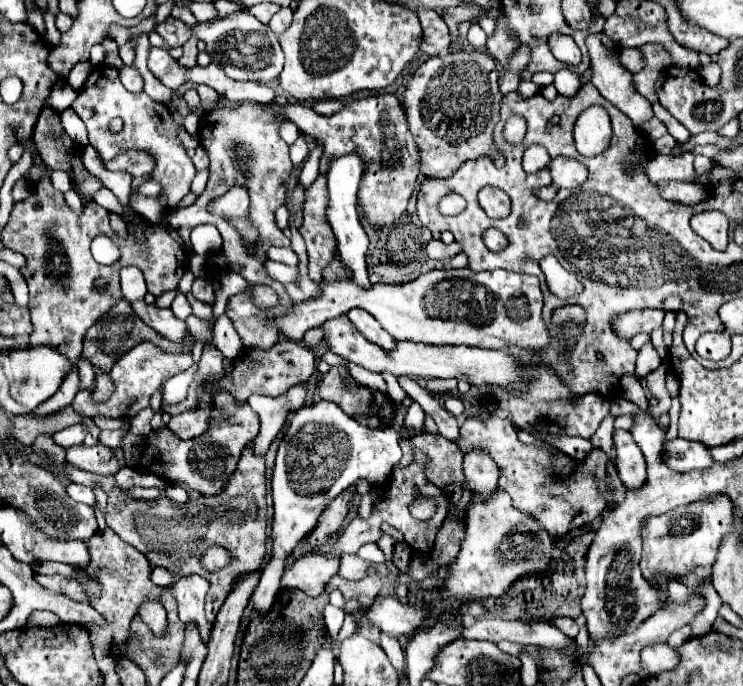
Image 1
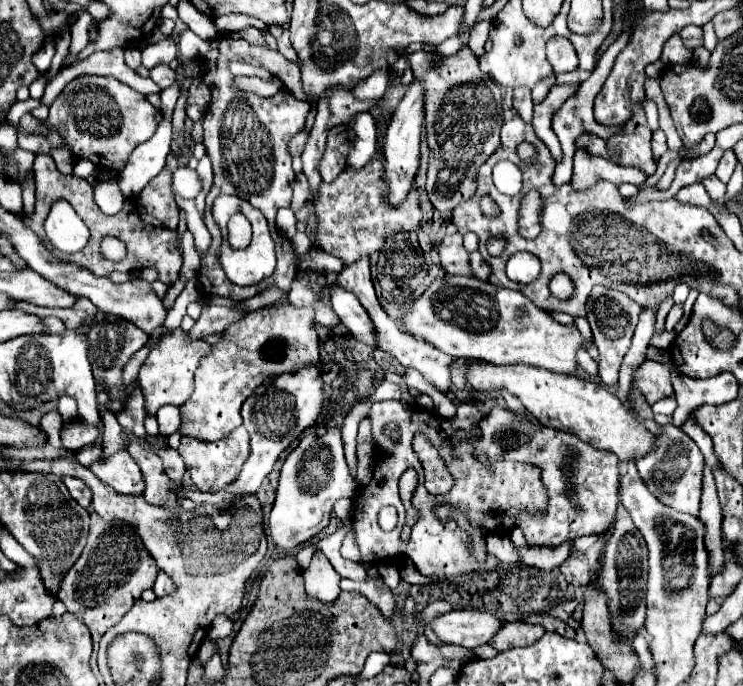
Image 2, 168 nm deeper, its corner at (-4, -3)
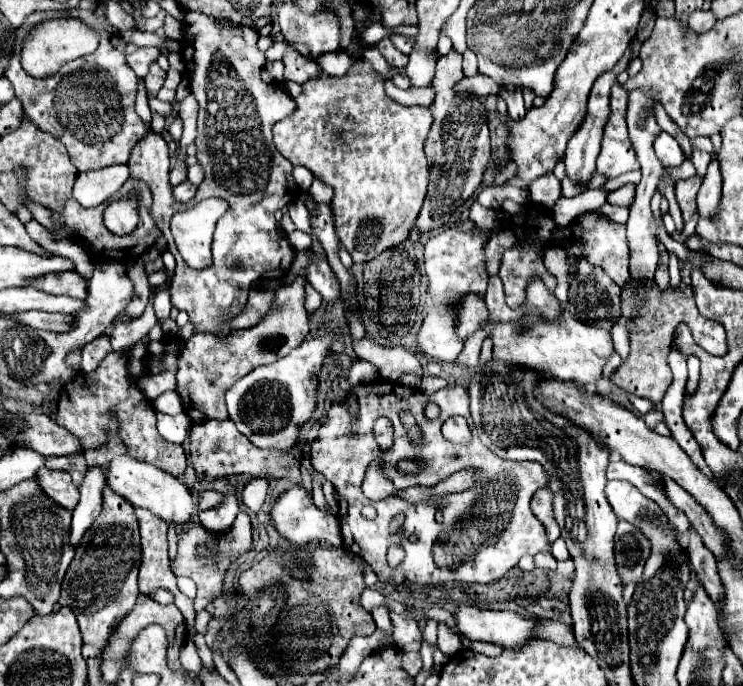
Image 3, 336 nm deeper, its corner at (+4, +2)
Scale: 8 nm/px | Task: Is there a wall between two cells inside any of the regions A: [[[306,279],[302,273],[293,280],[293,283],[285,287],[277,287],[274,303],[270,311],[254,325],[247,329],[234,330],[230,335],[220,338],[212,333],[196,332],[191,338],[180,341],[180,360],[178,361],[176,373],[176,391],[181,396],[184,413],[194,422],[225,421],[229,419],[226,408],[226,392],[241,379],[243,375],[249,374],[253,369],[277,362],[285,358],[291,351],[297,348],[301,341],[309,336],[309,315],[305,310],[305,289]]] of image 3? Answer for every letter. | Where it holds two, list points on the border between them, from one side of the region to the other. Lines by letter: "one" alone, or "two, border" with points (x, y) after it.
A: one

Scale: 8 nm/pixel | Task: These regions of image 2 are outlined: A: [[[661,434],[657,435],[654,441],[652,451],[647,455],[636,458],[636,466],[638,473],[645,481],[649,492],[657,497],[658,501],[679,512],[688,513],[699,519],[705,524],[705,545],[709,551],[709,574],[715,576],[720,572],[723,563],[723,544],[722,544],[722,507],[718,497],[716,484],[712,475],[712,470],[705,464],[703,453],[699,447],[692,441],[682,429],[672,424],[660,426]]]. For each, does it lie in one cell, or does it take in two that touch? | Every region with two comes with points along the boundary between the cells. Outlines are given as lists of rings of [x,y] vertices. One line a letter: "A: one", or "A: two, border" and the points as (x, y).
A: two, border (706, 464), (703, 467), (701, 481), (699, 515)

